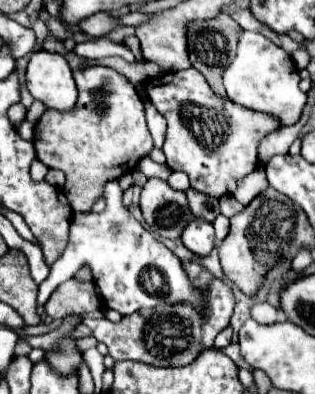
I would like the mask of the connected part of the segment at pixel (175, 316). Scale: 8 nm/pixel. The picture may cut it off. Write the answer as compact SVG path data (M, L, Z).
M184 262L184 268L190 280L208 294L208 310L206 314L198 314L188 304L166 304L158 308L138 310L130 316L124 316L120 322L111 322L106 318L84 318L84 324L92 330L92 334L108 346L108 354L114 360L136 360L150 366L180 366L190 364L198 352L214 346L214 336L228 326L232 310L234 310L234 294L222 282L216 280L208 270L200 264Z

